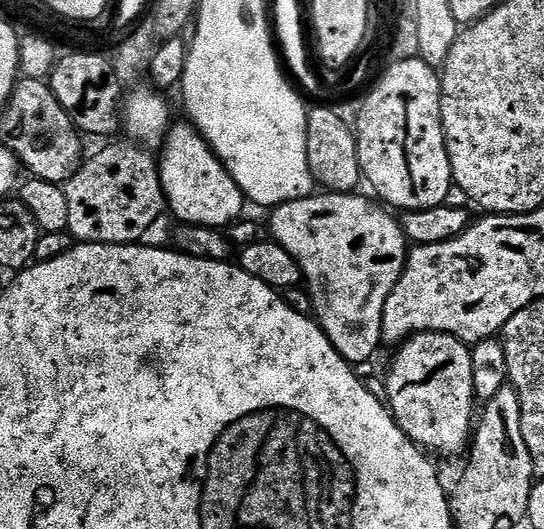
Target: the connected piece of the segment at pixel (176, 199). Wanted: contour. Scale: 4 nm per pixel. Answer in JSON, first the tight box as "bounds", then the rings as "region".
{"bounds":[158,123,246,230],"region":[[[191,123],[173,124],[164,139],[158,157],[162,191],[167,201],[167,212],[186,225],[201,225],[223,230],[224,225],[236,221],[246,206],[244,192],[234,183],[230,171],[216,158],[216,153],[204,142],[196,126]]]}

